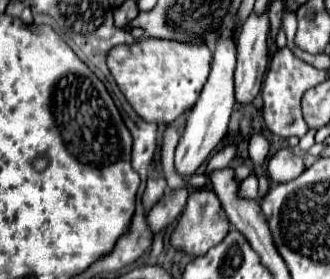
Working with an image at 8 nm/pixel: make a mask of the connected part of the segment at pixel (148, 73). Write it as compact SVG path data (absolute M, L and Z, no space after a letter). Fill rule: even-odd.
M141 38L133 46L115 46L107 64L121 92L143 120L169 124L195 106L199 92L209 76L211 50L205 42L185 44Z

